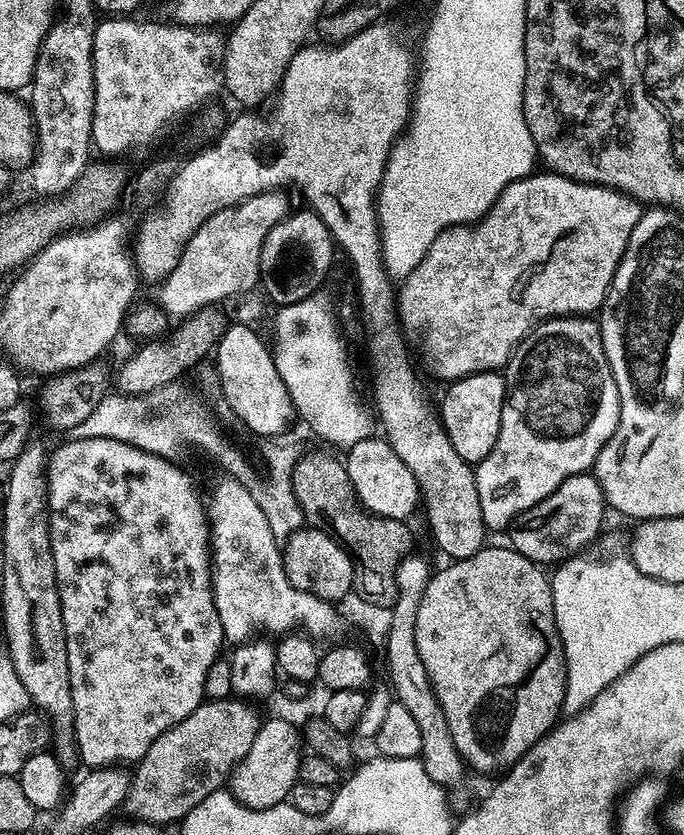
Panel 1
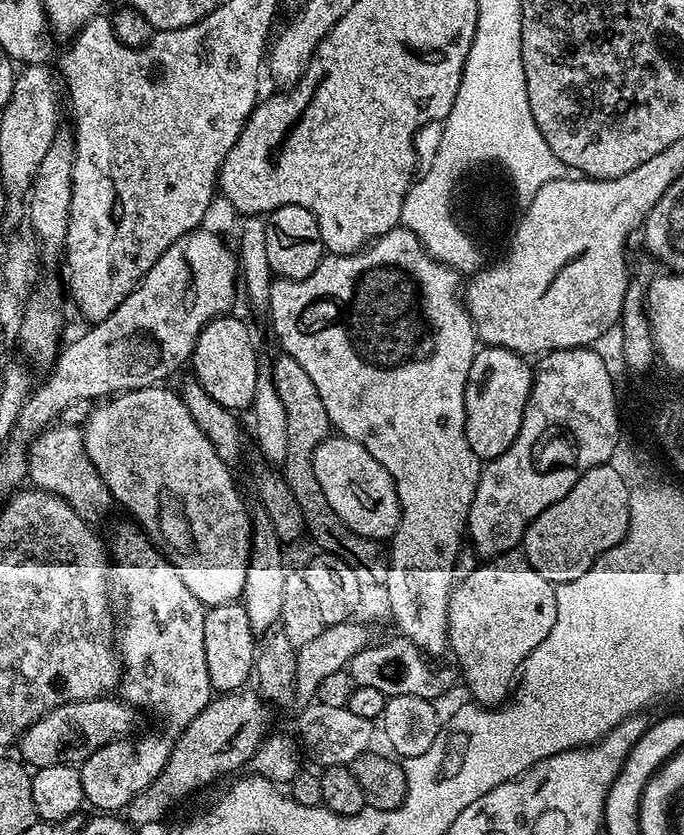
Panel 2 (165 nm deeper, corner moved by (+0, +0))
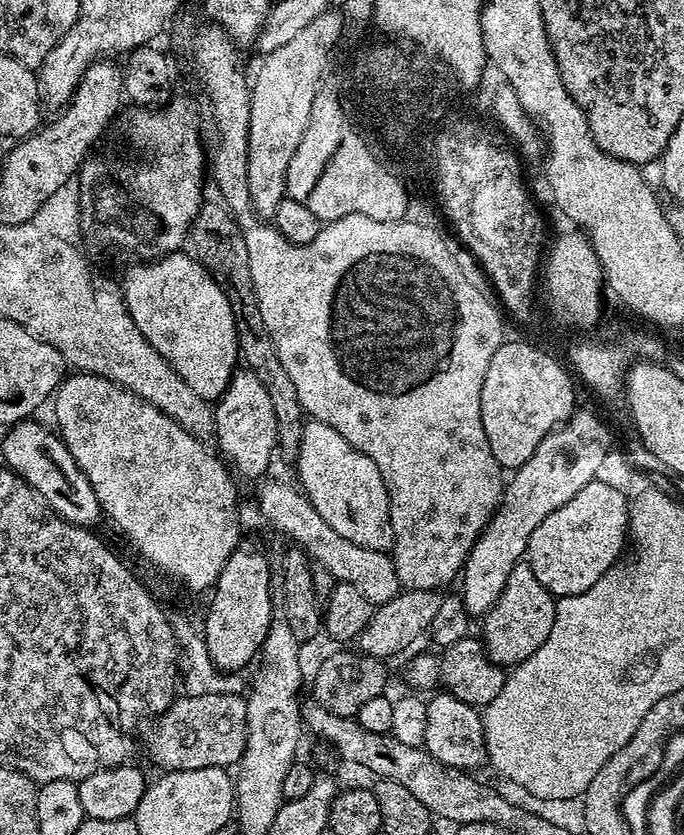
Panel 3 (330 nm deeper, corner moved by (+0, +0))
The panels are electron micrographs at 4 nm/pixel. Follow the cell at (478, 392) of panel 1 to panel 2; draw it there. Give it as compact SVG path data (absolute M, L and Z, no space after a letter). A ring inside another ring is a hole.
M484 346L477 351L468 375L465 396L466 438L481 461L495 460L518 438L528 399L532 397L533 369L523 355L508 348Z

